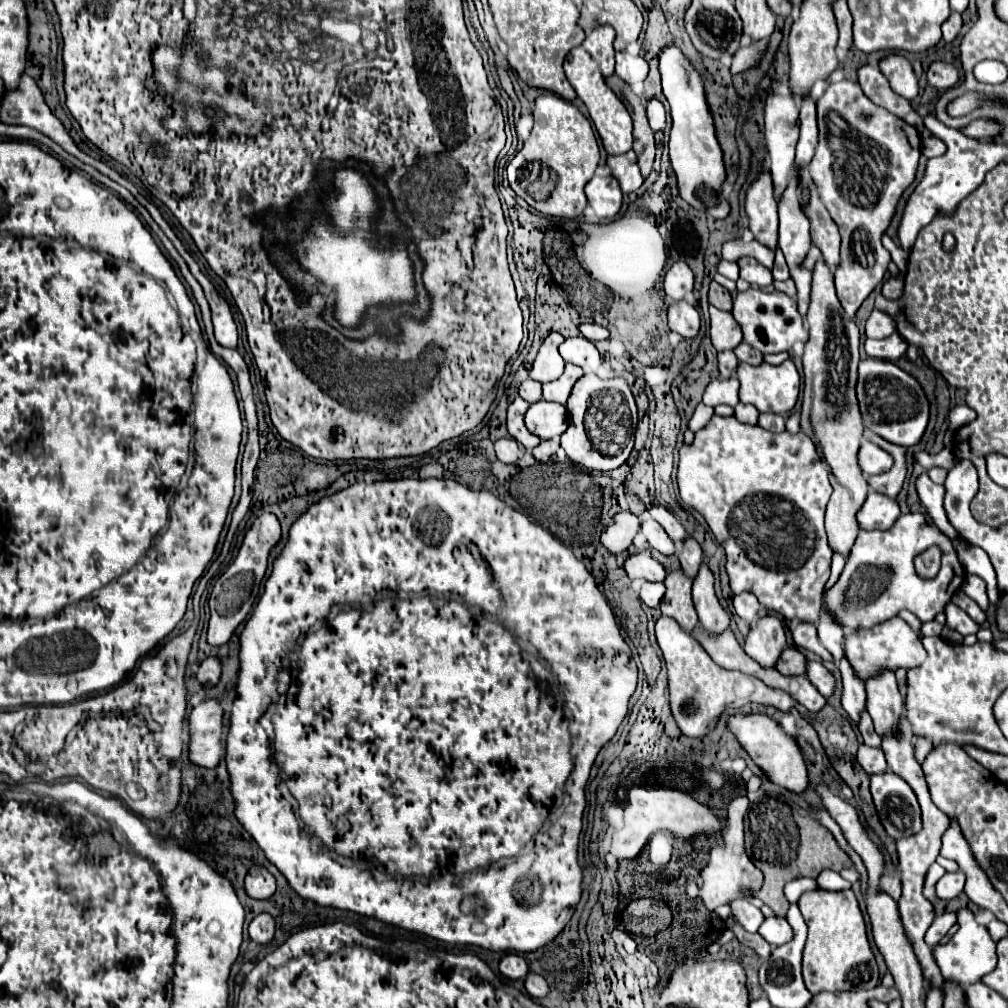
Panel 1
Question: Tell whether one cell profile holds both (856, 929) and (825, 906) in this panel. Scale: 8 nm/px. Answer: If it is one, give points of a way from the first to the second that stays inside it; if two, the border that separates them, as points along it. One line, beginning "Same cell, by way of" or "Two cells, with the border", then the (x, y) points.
Same cell, by way of (836, 923)

